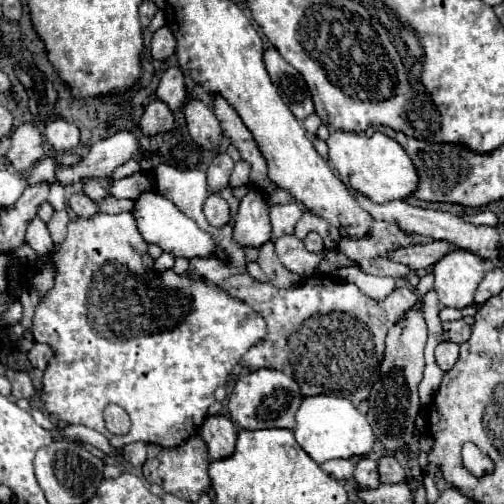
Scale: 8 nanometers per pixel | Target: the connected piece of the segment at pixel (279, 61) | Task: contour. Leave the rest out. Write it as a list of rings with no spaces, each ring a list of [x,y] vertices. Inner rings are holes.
[[[275,48],[265,50],[263,62],[283,102],[289,106],[289,110],[295,114],[297,120],[305,120],[313,112],[313,102],[303,76],[289,62],[285,62]]]

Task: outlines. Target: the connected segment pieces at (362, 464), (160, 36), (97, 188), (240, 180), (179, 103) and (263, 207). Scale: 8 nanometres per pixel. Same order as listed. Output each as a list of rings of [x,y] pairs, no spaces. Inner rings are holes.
[[[365,456],[355,462],[355,482],[361,488],[377,488],[379,486],[379,472],[377,472],[375,458]]]
[[[163,26],[153,34],[151,56],[155,60],[167,60],[169,56],[173,56],[173,52],[175,52],[175,38],[173,38],[171,30],[167,26]]]
[[[87,180],[85,182],[85,194],[93,200],[93,202],[101,202],[101,198],[107,198],[109,196],[109,190],[101,186],[99,180]]]
[[[237,162],[235,164],[235,170],[233,170],[233,174],[231,174],[231,180],[229,180],[229,186],[231,188],[237,188],[237,186],[245,186],[247,184],[247,180],[249,180],[249,170],[251,170],[251,166],[247,164],[247,162]]]
[[[169,68],[157,90],[155,90],[155,96],[161,98],[161,102],[165,102],[171,110],[179,110],[183,108],[185,100],[187,100],[187,92],[185,92],[185,84],[183,84],[183,72],[179,68]]]
[[[251,190],[239,206],[233,224],[233,238],[239,246],[259,248],[271,240],[271,222],[269,222],[269,204],[261,192]]]

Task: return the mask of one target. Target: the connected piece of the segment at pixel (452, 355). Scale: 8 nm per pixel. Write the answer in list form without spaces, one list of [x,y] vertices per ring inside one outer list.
[[[441,342],[435,350],[435,358],[441,370],[451,370],[453,364],[457,362],[457,356],[459,356],[459,346],[455,342]]]

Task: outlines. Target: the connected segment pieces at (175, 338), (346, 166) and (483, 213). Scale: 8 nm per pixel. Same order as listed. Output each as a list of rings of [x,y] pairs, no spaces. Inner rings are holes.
[[[99,212],[93,218],[71,220],[67,238],[55,254],[55,286],[35,308],[33,316],[35,342],[45,342],[55,348],[55,356],[43,376],[41,400],[45,410],[67,424],[83,424],[105,434],[115,448],[131,442],[173,448],[193,436],[205,422],[209,406],[215,402],[215,388],[227,382],[231,368],[267,332],[261,314],[245,302],[231,298],[205,280],[193,280],[187,274],[177,276],[173,270],[157,272],[153,258],[145,254],[147,244],[131,212],[113,216]],[[107,404],[119,404],[129,414],[129,434],[115,436],[105,428],[103,408]]]
[[[335,130],[327,138],[327,146],[329,162],[339,174],[341,182],[373,202],[383,204],[389,200],[401,200],[405,196],[411,196],[413,190],[417,188],[417,172],[411,158],[393,138],[381,132],[375,132],[373,136],[367,138],[355,132]]]
[[[483,208],[483,210],[479,210],[479,212],[475,212],[475,214],[471,214],[471,216],[463,216],[467,222],[471,222],[471,224],[485,224],[485,226],[497,226],[497,216],[491,212],[491,210],[487,210],[487,208]]]

